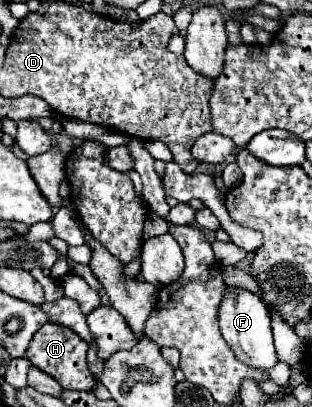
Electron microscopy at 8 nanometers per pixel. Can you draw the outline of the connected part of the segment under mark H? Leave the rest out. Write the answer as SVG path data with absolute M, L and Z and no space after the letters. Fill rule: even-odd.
M46 322L34 334L32 344L26 350L26 358L32 362L32 366L46 370L50 376L54 376L64 390L92 390L96 378L86 366L86 352L88 352L88 344L80 336L74 336L74 332L70 332L68 328Z

